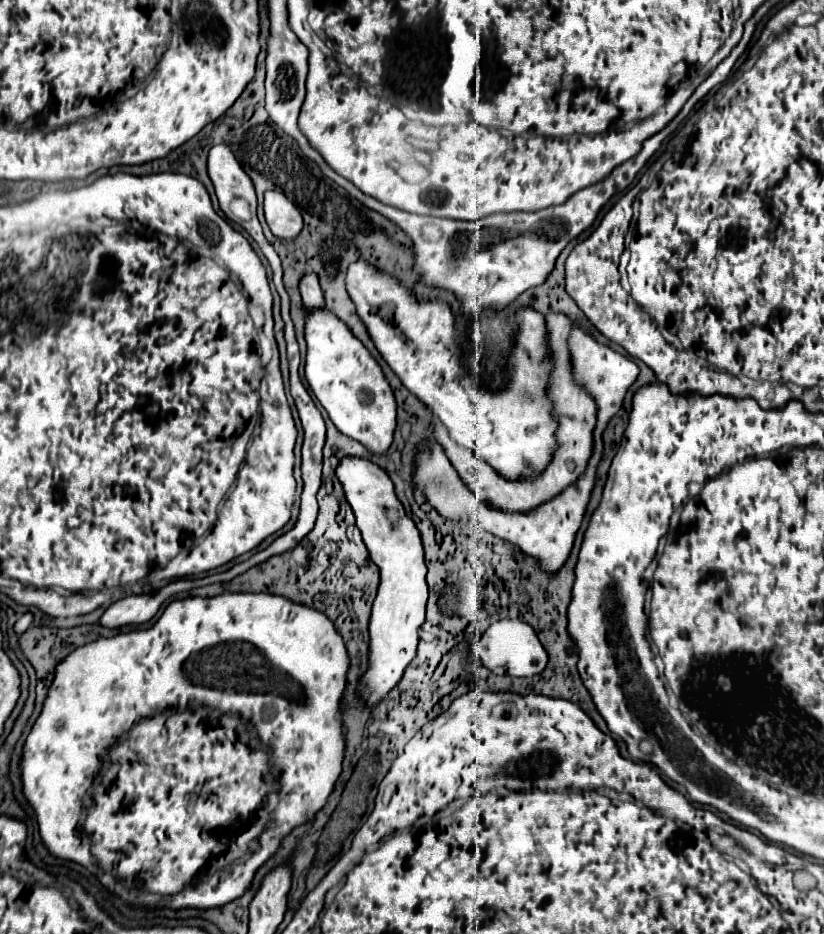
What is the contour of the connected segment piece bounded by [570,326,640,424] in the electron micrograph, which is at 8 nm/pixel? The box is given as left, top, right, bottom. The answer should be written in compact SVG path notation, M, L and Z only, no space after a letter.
M574 326L570 332L570 354L576 368L576 378L596 396L596 404L600 404L598 424L608 424L622 408L626 392L636 382L640 368L630 358L614 352L610 346L596 342L590 334L586 334L578 326Z

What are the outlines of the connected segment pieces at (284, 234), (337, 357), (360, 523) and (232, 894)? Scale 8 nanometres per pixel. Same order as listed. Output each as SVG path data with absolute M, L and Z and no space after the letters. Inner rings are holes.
M270 190L264 194L264 212L268 226L276 238L294 240L304 228L300 210L282 192Z
M326 308L306 314L306 342L306 382L334 426L348 438L362 442L370 452L386 452L396 428L396 400L378 362Z
M348 456L342 458L336 474L356 514L356 526L362 532L370 558L380 568L380 588L370 616L370 668L360 682L360 694L364 702L378 704L392 690L392 686L398 684L406 666L416 654L418 630L424 622L428 600L428 570L424 564L424 548L414 520L406 514L404 506L396 498L394 484L382 468L366 458ZM390 508L400 514L400 520L396 524L392 524L386 516Z
M266 592L264 594L220 594L214 598L176 600L166 606L166 610L162 612L162 616L158 618L158 622L152 628L142 628L142 630L134 630L128 634L120 632L112 638L98 638L90 644L78 646L76 650L70 652L70 656L66 656L56 666L54 680L48 688L48 696L44 700L42 712L36 718L36 722L24 742L22 758L20 758L22 792L36 814L38 828L40 828L40 840L42 840L44 848L54 858L70 860L70 862L76 862L84 868L92 868L93 875L97 876L102 886L108 888L112 893L113 891L118 892L124 905L154 909L164 907L166 902L166 908L170 908L170 910L182 910L182 908L212 910L212 908L222 908L228 902L242 898L250 890L256 870L276 853L282 838L294 828L312 822L316 818L316 814L326 806L328 796L332 794L332 790L342 774L346 736L344 736L344 722L342 722L342 718L338 718L338 714L340 714L340 704L342 704L342 696L346 690L348 662L350 660L348 660L344 640L342 640L340 632L336 630L334 622L324 612L318 612L316 608L310 608L306 604L290 602L284 596L274 596L274 594L266 594ZM260 738L264 738L266 744L272 744L272 748L266 746ZM100 752L102 752L102 758L106 758L104 768L100 768ZM80 796L84 796L82 806L86 808L82 832L92 838L92 844L90 844L92 856L88 856L88 844L84 844L84 840L80 838L80 830L76 828L78 818L80 818ZM216 874L218 874L218 878L210 878L210 882L202 882L198 886L186 886L190 882L200 882L202 878L216 876ZM122 878L134 878L138 882L138 886L125 887L123 881L117 881Z

